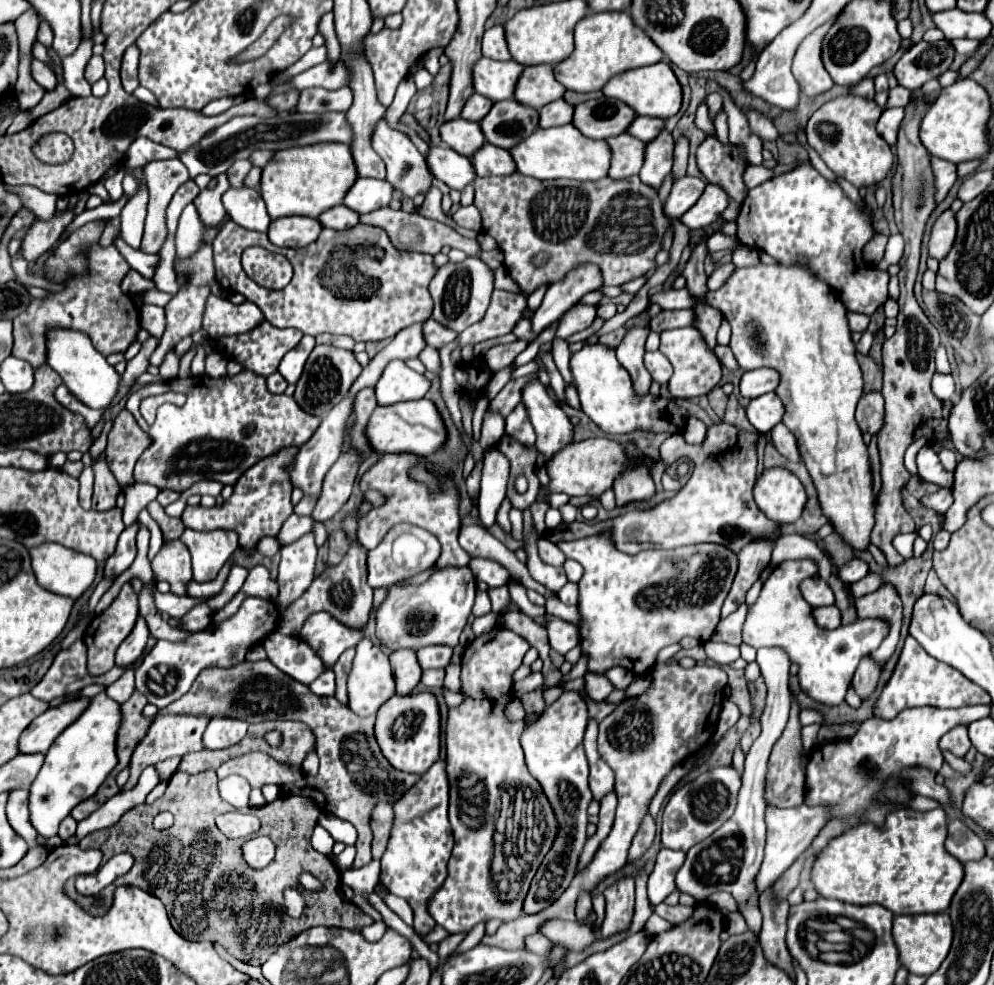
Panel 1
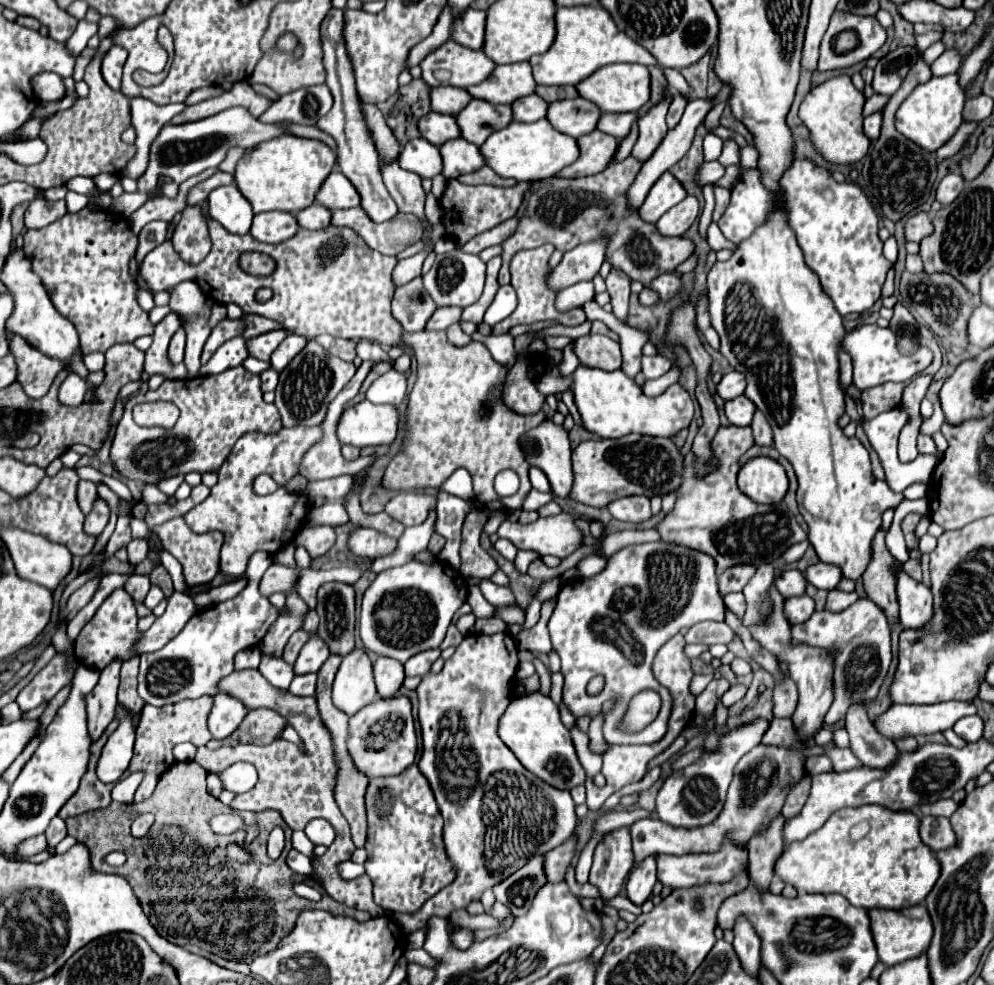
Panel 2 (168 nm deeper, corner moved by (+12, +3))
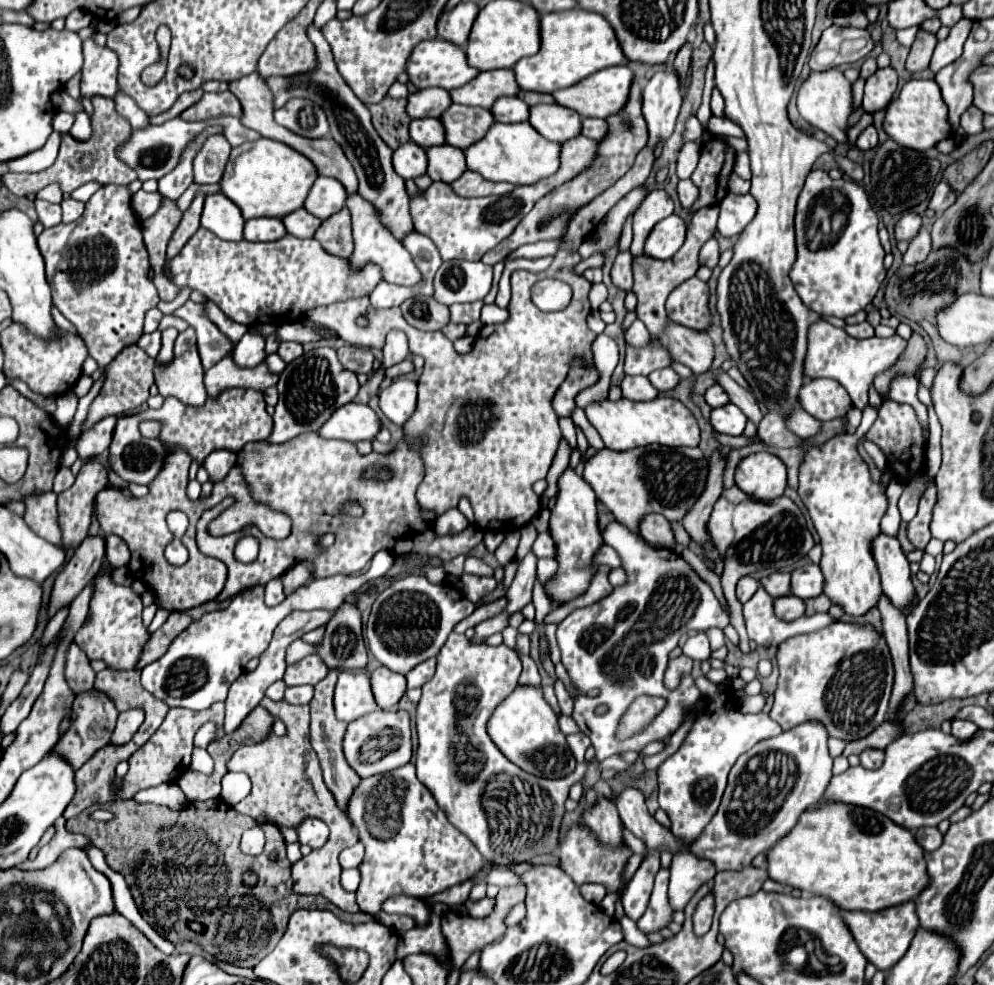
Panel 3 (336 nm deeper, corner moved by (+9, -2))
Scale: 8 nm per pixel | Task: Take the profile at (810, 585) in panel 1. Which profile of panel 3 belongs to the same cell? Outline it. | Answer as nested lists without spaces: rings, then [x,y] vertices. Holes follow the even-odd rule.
[[[772,573],[770,577],[764,577],[760,581],[768,593],[778,599],[784,595],[790,595],[790,573]]]

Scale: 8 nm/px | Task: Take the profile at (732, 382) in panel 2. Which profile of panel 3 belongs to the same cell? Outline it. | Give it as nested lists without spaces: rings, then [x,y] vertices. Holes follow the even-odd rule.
[[[714,385],[706,391],[706,401],[710,407],[724,407],[730,403],[730,397],[724,393],[724,389],[720,389],[720,385]]]

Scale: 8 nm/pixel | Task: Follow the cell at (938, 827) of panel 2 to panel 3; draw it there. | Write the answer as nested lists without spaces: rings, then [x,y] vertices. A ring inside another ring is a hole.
[[[938,827],[918,829],[918,831],[916,831],[916,841],[918,841],[918,845],[920,845],[924,851],[936,851],[936,849],[942,845],[944,835],[938,831]]]

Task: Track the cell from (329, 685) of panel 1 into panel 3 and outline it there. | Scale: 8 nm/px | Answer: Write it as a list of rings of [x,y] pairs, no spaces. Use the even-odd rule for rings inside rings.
[[[300,685],[300,687],[288,687],[286,689],[286,701],[292,703],[292,705],[306,705],[312,701],[312,693],[314,693],[314,687],[310,685]]]

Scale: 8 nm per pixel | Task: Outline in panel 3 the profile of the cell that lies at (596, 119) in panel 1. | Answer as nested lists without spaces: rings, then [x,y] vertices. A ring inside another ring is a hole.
[[[534,105],[530,107],[530,123],[542,137],[564,143],[580,135],[582,117],[562,105]]]

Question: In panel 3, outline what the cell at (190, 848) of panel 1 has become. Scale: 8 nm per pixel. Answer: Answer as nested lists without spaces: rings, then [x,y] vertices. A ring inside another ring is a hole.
[[[132,799],[124,801],[112,801],[106,805],[96,805],[80,815],[72,817],[66,823],[66,829],[72,833],[84,833],[98,849],[104,851],[106,863],[124,875],[132,897],[138,905],[140,915],[170,943],[186,943],[194,941],[202,945],[212,957],[238,965],[238,967],[256,967],[280,941],[284,929],[288,927],[288,919],[298,909],[328,909],[342,921],[352,923],[364,923],[372,921],[374,915],[366,913],[346,913],[340,911],[336,905],[332,905],[324,897],[312,897],[312,895],[300,895],[292,889],[292,877],[290,877],[290,861],[286,857],[286,843],[276,825],[264,825],[266,833],[266,847],[264,853],[258,857],[250,857],[240,853],[240,835],[254,827],[254,821],[246,815],[236,813],[228,803],[222,799],[208,799],[208,801],[194,801],[188,803],[182,811],[170,811],[164,805],[138,805]],[[94,809],[108,809],[116,815],[116,819],[108,823],[96,823],[90,819],[90,813]],[[278,851],[278,861],[270,861],[268,853]],[[246,871],[254,871],[258,875],[258,883],[254,887],[244,885],[242,877]],[[198,921],[204,925],[202,933],[194,933],[188,923]]]

